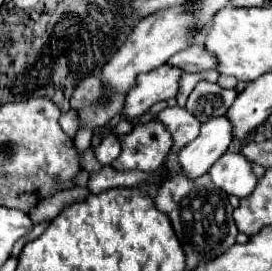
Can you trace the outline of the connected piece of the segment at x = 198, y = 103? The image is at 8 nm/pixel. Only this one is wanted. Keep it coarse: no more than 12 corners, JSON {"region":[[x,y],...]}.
{"region":[[202,80],[186,108],[200,122],[224,116],[236,90]]}

